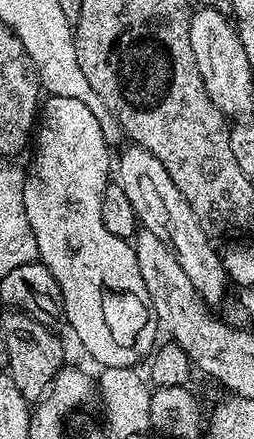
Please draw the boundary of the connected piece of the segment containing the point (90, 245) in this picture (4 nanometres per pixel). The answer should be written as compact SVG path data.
M51 95L41 104L32 151L33 147L34 160L30 163L30 171L28 167L25 172L24 213L36 237L38 259L60 285L66 310L65 322L70 323L75 337L98 362L99 368L137 368L138 362L153 349L154 338L160 335L160 328L154 317L148 289L144 289L144 277L140 277L140 265L133 246L127 240L108 233L100 218L100 197L112 179L112 151L100 134L100 121L96 121L96 116L81 101Z

